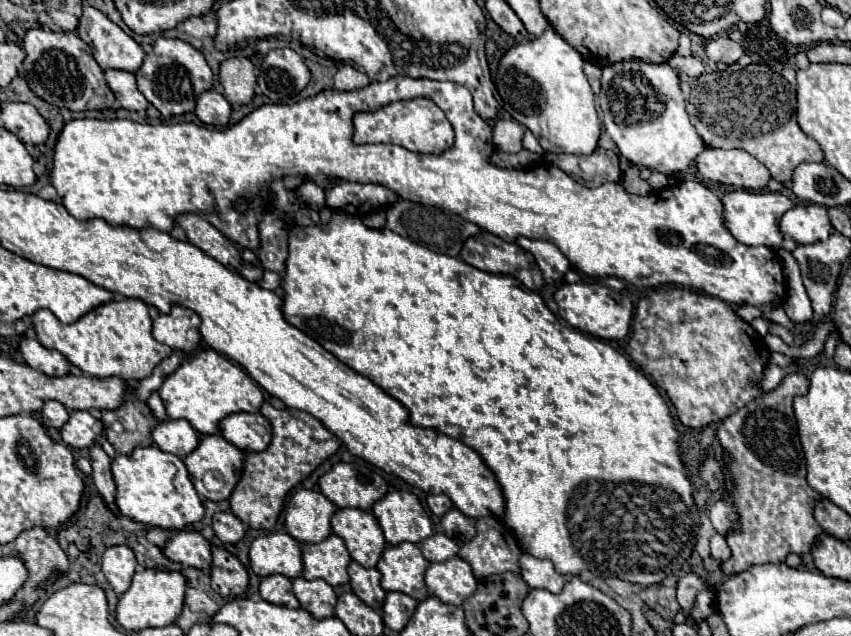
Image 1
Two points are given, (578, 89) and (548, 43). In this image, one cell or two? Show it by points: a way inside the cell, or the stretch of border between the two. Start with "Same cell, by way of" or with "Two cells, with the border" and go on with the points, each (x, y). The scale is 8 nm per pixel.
Same cell, by way of (560, 76)

